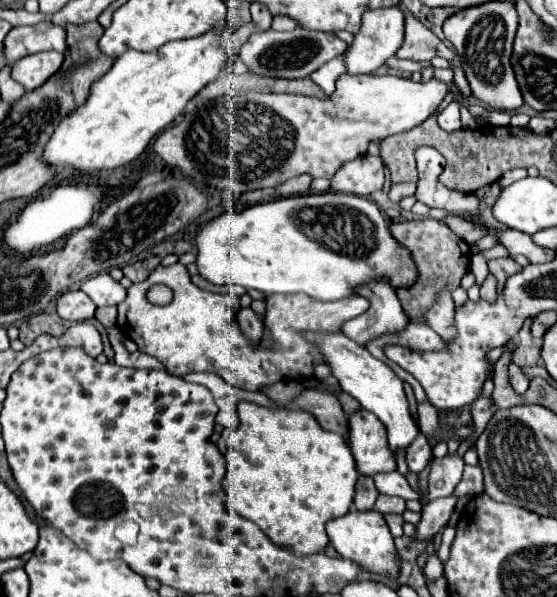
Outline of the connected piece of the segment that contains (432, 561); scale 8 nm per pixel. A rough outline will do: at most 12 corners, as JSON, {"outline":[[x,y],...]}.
{"outline":[[437,551],[427,559],[425,579],[435,581],[443,575]]}

